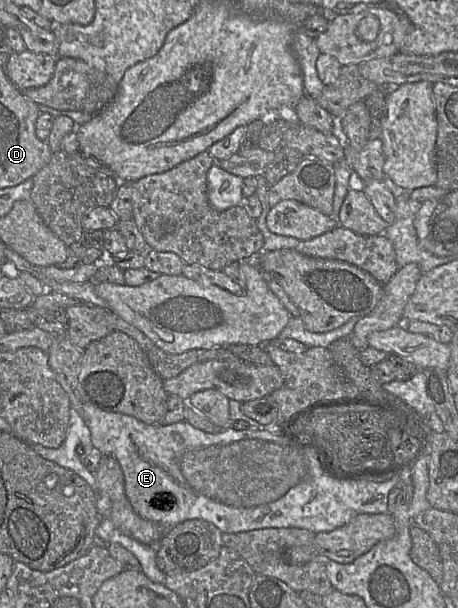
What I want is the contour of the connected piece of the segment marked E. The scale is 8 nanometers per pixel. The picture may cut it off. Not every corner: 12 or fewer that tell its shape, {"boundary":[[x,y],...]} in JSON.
{"boundary":[[83,403],[142,518],[329,532],[389,481],[327,476],[278,429]]}

